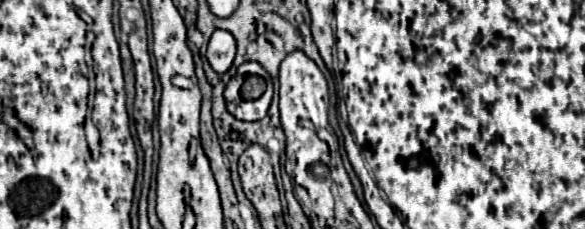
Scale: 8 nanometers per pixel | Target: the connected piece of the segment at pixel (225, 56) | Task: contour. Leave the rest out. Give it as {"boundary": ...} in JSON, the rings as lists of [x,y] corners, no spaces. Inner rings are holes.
{"boundary":[[[217,29],[211,35],[207,59],[217,73],[229,71],[229,67],[233,65],[233,59],[235,59],[235,39],[233,39],[233,35],[229,35],[229,31]]]}

